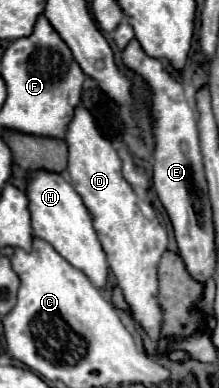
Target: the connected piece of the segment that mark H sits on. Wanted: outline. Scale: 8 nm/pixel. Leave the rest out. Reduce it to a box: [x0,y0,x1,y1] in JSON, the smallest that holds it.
[26,169,108,287]

